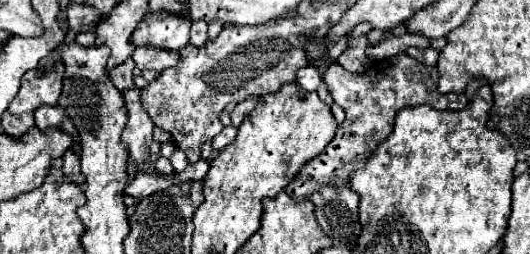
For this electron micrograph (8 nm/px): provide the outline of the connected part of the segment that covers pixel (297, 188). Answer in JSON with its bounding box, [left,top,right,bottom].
[285,53,469,199]

